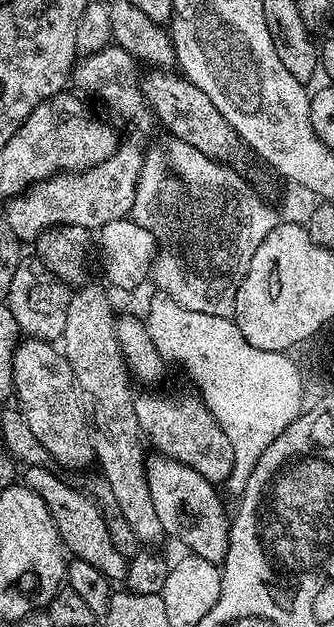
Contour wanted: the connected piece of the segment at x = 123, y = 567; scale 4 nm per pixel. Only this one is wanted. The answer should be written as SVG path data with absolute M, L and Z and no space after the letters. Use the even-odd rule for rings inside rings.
M28 466L22 471L22 481L41 500L45 500L45 508L49 508L49 516L53 516L53 524L63 541L66 553L71 558L80 558L93 564L97 572L102 572L112 584L119 584L126 579L129 559L121 556L117 544L113 544L113 536L109 536L109 528L105 524L99 503L90 493L82 494L75 486L70 486L63 478L54 474L54 469L45 466Z

